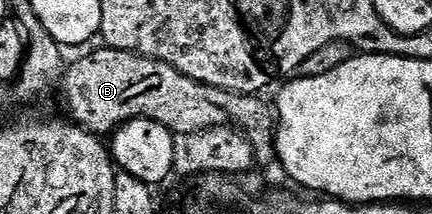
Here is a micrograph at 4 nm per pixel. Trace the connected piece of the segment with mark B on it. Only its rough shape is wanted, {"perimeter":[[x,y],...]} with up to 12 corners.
{"perimeter":[[106,46],[66,65],[70,119],[176,136],[234,126],[256,153],[277,116],[258,95]]}

